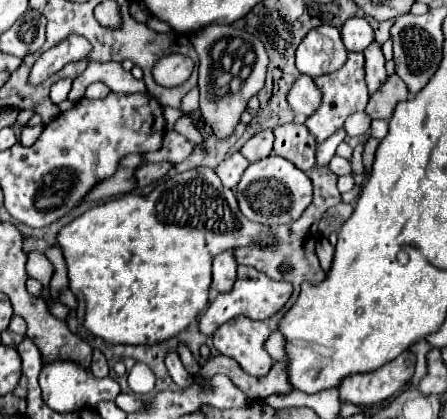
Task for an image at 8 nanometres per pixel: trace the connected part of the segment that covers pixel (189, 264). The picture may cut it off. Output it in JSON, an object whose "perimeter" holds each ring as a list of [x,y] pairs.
{"perimeter":[[[205,165],[161,179],[149,195],[129,193],[91,207],[59,233],[71,291],[79,301],[77,317],[93,335],[113,345],[155,345],[179,335],[209,305],[213,257],[241,243],[267,245],[269,241],[271,229],[243,217],[235,193],[223,187],[215,169]]]}

